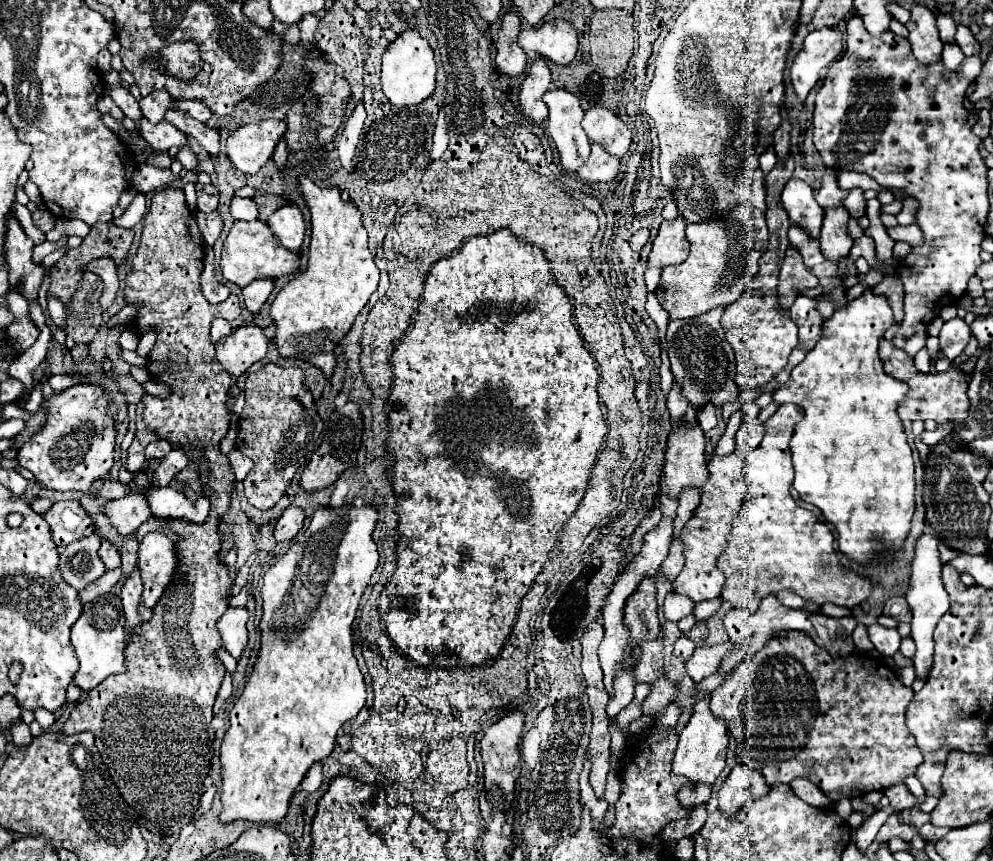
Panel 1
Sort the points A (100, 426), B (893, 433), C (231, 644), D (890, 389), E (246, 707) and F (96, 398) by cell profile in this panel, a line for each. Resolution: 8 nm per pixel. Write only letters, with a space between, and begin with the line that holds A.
A F
B D
C
E

